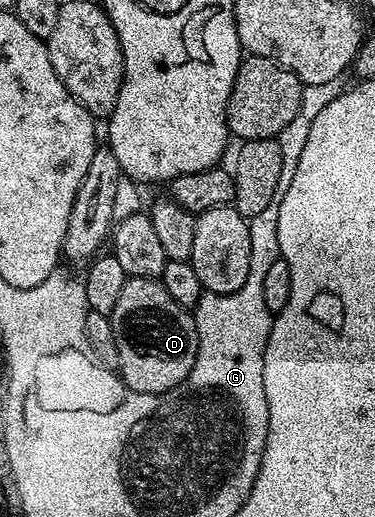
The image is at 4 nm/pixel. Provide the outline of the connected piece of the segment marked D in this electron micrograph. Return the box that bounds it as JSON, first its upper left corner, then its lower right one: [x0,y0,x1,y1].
[109,278,199,394]

